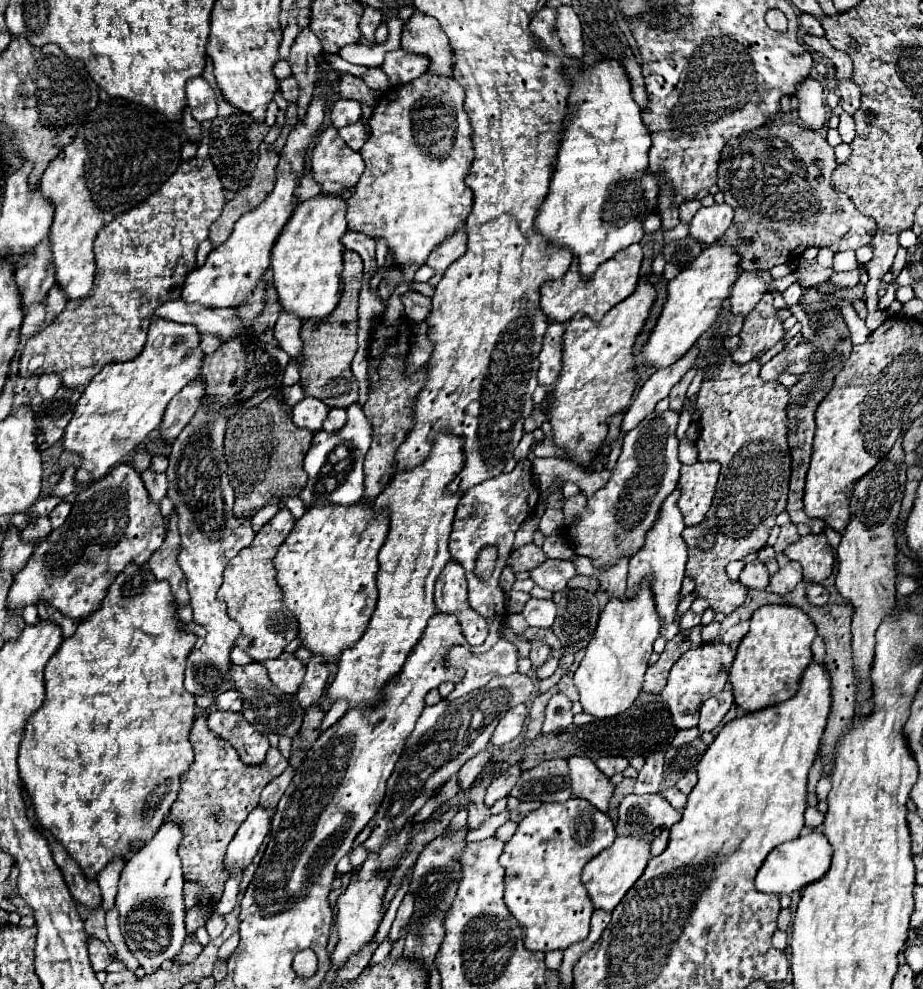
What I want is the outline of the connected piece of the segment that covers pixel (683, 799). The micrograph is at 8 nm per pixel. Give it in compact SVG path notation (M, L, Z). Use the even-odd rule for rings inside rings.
M669 787L665 791L661 791L661 795L677 809L677 811L683 811L685 809L685 803L687 803L687 795L683 795L677 787Z

